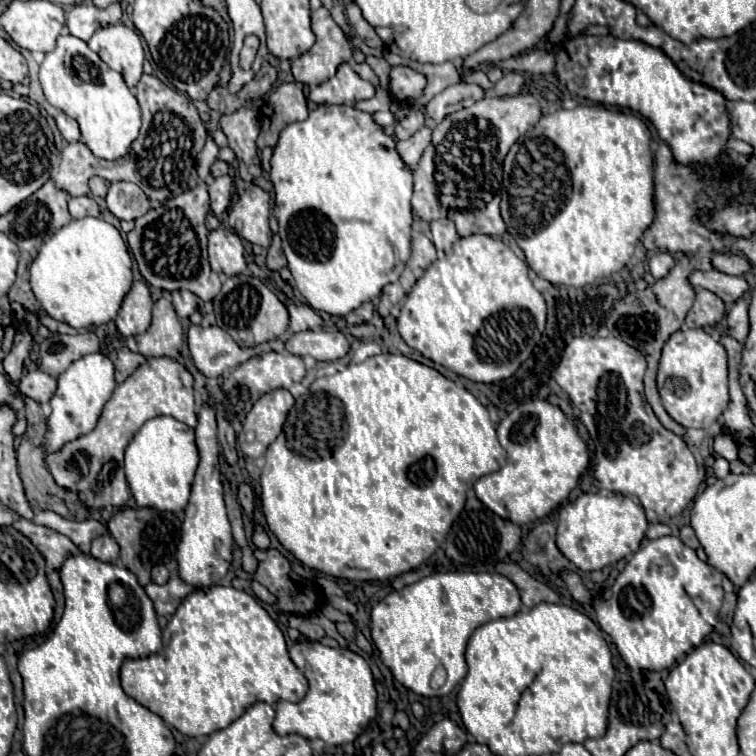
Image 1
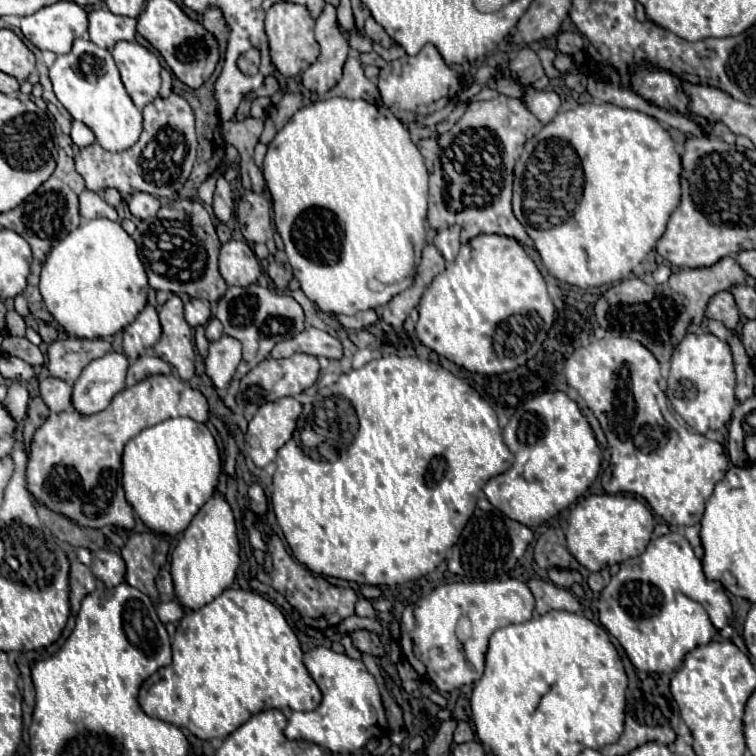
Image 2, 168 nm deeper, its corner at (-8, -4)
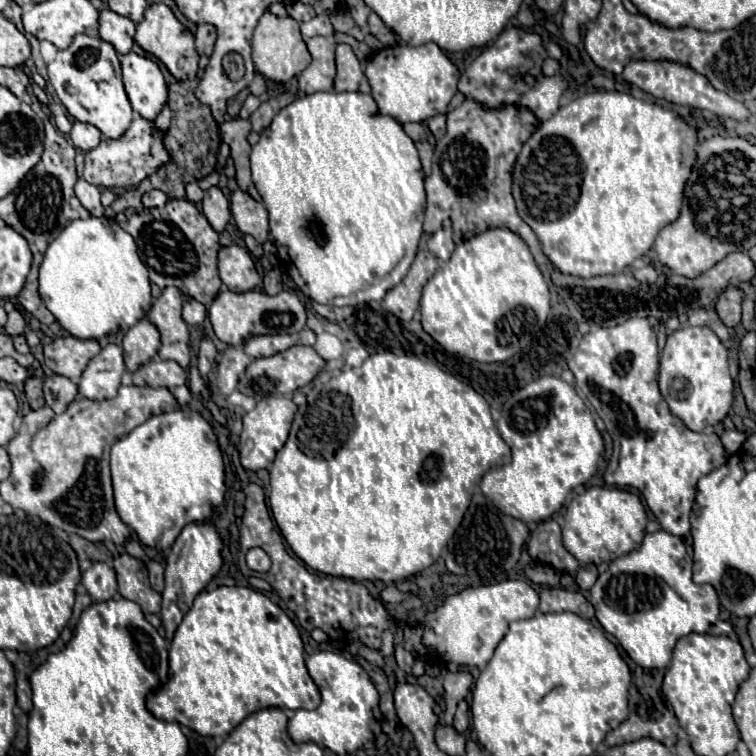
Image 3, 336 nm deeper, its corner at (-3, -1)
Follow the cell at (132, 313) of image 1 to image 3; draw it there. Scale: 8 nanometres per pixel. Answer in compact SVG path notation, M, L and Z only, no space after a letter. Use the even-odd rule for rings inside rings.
M140 319L134 327L130 327L122 339L124 361L128 371L136 369L144 361L150 361L160 347L160 333L154 323L148 319Z

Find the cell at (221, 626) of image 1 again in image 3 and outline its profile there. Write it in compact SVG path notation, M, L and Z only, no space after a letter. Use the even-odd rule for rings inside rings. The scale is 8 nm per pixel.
M219 586L212 591L202 591L192 609L190 609L182 623L178 625L176 633L174 633L174 639L172 639L172 645L169 645L169 679L164 685L160 686L156 691L152 691L146 699L146 707L152 715L156 715L158 719L164 719L164 721L178 721L180 725L200 733L200 735L208 735L208 737L226 737L244 717L248 717L250 713L258 711L258 709L264 709L264 707L286 707L286 709L316 709L320 705L320 691L316 687L316 683L312 681L312 677L308 675L306 671L306 665L304 665L304 647L302 647L302 639L300 639L300 633L296 629L296 625L292 623L292 619L276 605L272 603L268 597L259 590L256 590L250 586Z

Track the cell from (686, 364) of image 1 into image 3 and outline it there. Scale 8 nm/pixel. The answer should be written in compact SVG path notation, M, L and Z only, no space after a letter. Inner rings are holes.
M682 327L668 337L660 357L658 383L670 411L692 431L702 431L706 425L718 425L728 415L734 401L734 381L728 371L726 347L708 327Z

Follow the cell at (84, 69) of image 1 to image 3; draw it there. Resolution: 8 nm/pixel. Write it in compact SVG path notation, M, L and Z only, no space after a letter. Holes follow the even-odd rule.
M76 35L68 49L58 51L56 59L48 63L50 83L68 109L68 113L82 121L100 129L106 139L120 139L132 121L132 107L128 105L128 97L124 93L120 61L118 53L106 41L88 35Z

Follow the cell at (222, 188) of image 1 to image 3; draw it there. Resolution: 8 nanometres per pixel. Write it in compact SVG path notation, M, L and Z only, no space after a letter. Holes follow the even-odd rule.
M210 187L202 199L202 211L216 231L222 231L230 219L230 203L218 187Z

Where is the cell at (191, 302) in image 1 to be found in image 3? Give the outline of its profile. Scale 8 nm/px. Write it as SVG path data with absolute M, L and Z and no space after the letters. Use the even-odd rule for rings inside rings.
M186 299L182 317L188 325L200 325L206 319L206 307L202 303L198 303L196 299Z

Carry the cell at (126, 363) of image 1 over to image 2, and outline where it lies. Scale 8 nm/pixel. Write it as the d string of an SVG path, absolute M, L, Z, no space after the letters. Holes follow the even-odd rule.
M143 354L135 362L129 364L127 386L133 386L133 384L137 384L137 382L141 382L153 374L171 374L171 372L173 372L173 368L165 360L153 356L153 354Z

